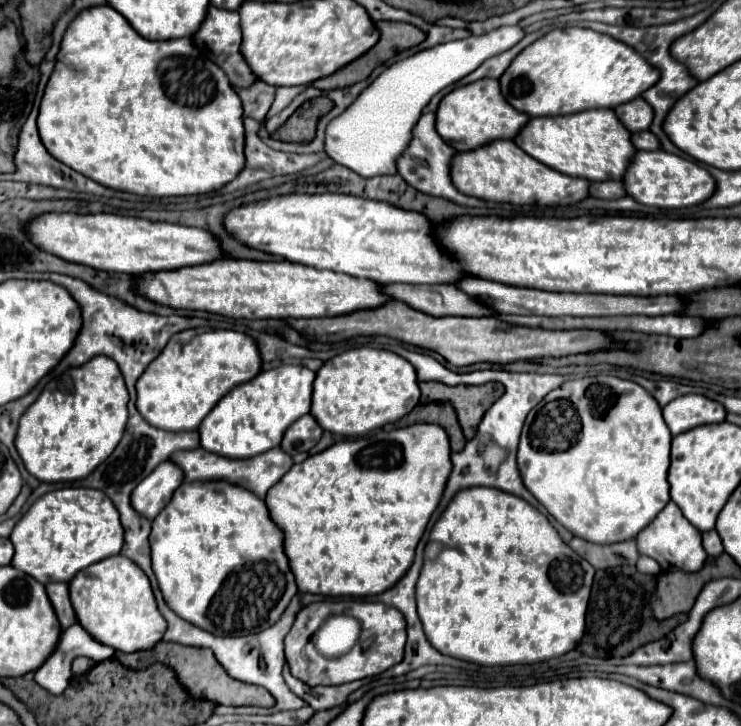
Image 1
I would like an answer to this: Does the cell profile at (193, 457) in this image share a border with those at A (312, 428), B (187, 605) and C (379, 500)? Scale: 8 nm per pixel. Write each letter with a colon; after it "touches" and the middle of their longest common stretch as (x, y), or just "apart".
A: touches (284, 451)
B: touches (227, 482)
C: touches (278, 480)

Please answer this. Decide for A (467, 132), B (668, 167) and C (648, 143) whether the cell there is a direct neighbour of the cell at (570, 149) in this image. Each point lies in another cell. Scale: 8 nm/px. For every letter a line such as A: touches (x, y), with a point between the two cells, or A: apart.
A: touches (521, 129)
B: touches (628, 164)
C: touches (632, 142)

